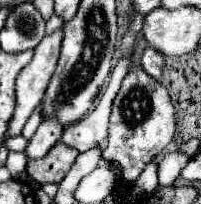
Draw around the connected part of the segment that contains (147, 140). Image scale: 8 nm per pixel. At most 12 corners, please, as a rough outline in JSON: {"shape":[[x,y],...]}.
{"shape":[[142,68],[122,80],[102,156],[132,186],[172,142],[176,112]]}

